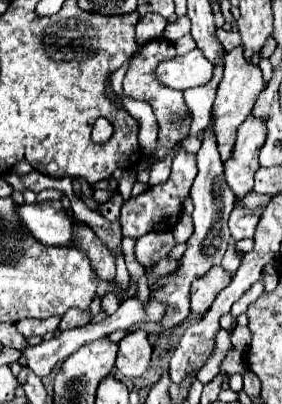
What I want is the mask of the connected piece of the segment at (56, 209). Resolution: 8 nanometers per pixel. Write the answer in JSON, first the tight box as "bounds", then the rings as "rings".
{"bounds":[17,201,75,247],"rings":[[[45,201],[35,205],[21,205],[17,213],[23,225],[45,245],[71,247],[73,245],[73,227],[75,219],[71,219],[61,201]]]}

